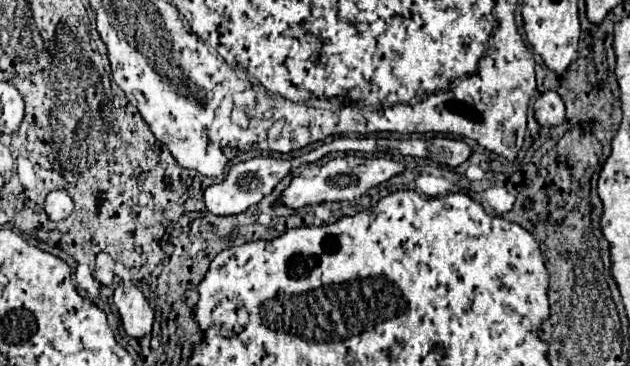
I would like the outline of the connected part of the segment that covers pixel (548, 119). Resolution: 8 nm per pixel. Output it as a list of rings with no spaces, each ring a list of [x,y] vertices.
[[[544,92],[534,104],[534,116],[540,126],[558,126],[564,122],[564,102],[556,92]]]

